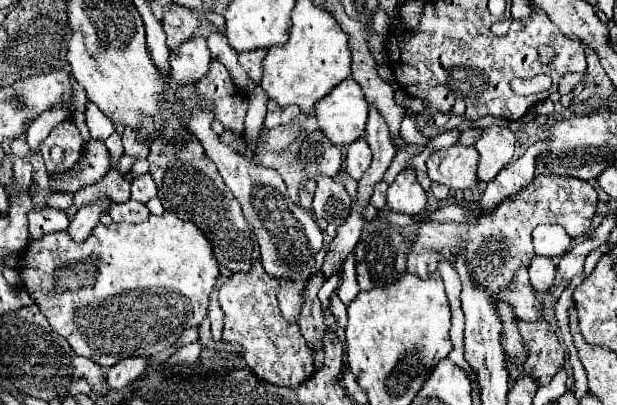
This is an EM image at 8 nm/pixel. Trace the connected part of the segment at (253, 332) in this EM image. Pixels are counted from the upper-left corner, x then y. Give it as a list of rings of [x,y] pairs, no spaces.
[[[256,262],[250,272],[232,274],[218,292],[218,300],[224,312],[224,332],[222,340],[238,342],[244,346],[244,360],[248,368],[264,382],[298,388],[314,374],[314,352],[308,348],[296,324],[288,324],[278,308],[276,292],[280,282],[266,274],[262,262]]]

